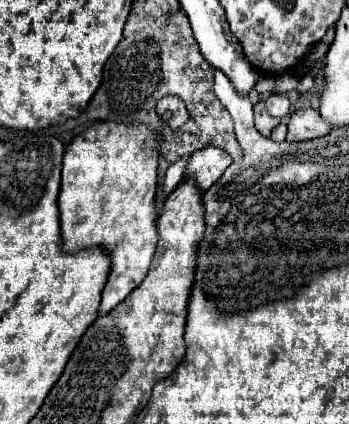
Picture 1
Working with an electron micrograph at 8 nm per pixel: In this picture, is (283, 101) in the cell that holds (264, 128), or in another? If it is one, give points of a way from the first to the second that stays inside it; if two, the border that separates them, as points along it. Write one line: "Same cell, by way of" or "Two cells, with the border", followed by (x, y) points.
Two cells, with the border (264, 102), (267, 112), (269, 113), (269, 116), (272, 116), (273, 118), (279, 119), (281, 121)

